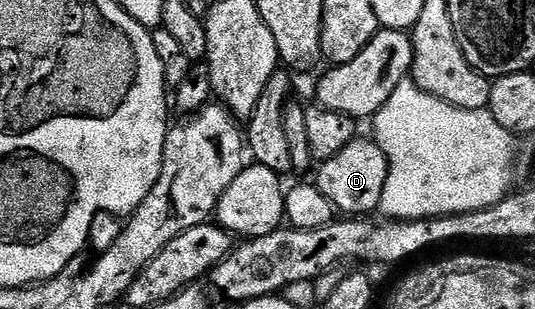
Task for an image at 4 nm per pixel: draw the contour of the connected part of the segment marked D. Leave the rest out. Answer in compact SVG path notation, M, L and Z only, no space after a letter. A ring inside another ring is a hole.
M357 138L342 146L342 150L334 154L334 158L323 161L315 172L316 188L322 190L326 198L330 198L332 207L337 213L348 218L364 218L375 213L382 202L388 177L388 159L375 139Z

